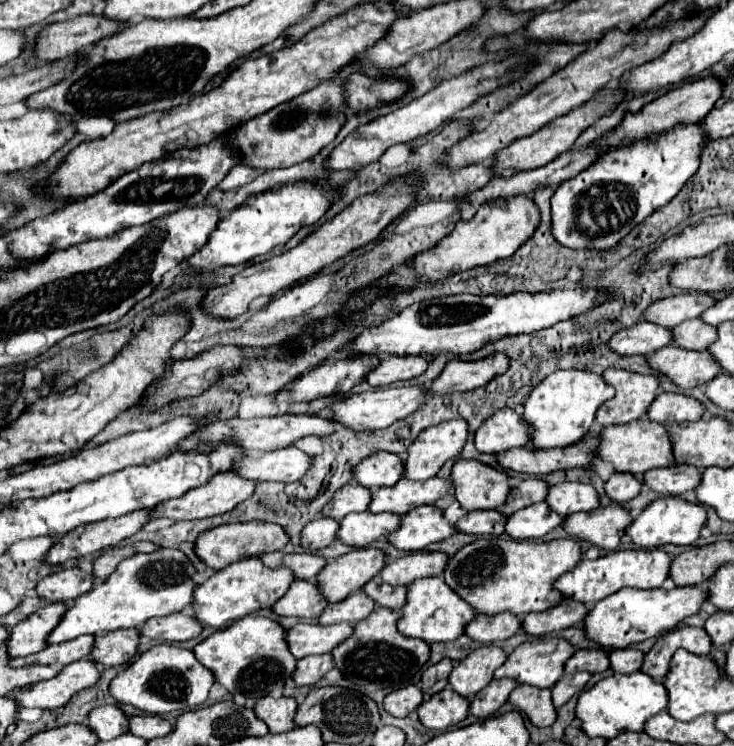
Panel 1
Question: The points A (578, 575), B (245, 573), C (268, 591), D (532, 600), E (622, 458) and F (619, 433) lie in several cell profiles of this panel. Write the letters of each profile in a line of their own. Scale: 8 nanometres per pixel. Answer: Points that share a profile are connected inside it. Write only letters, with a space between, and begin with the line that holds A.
A
B C
D
E F

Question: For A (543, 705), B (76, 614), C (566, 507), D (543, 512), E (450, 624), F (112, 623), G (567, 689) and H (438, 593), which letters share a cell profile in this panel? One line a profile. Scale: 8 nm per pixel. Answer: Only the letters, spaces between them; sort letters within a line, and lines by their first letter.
A
B F
C
D
E H
G

